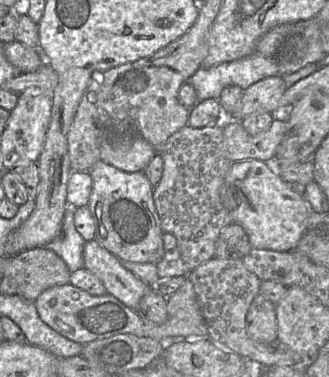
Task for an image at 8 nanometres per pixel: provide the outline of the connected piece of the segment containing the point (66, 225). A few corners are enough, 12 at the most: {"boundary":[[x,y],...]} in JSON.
{"boundary":[[68,206],[60,235],[46,247],[71,273],[84,268],[86,243]]}

